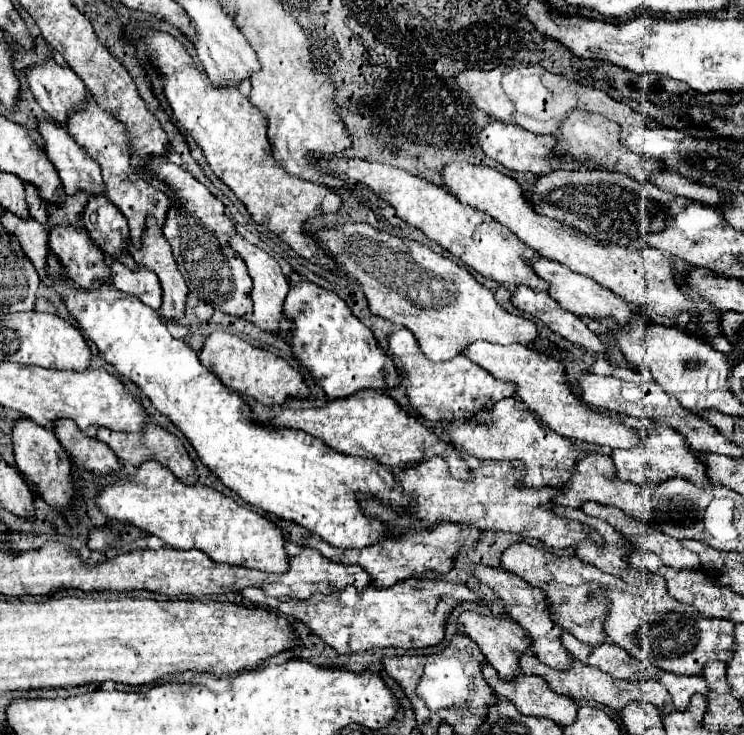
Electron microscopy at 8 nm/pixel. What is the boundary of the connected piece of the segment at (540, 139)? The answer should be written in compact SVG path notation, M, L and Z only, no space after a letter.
M491 121L489 125L485 125L481 129L477 143L487 157L499 161L503 167L513 169L513 171L531 171L535 175L545 175L545 173L555 171L555 169L571 169L571 171L573 169L585 169L585 167L573 163L571 159L551 155L551 149L555 147L553 135L533 135L533 133L529 133L517 125L505 125L501 121Z

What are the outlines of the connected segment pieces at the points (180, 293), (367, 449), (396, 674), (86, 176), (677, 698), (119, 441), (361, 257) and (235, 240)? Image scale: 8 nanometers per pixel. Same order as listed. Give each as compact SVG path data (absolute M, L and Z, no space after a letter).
M153 217L147 219L141 245L137 247L131 243L129 253L133 255L137 265L149 267L157 273L163 287L163 305L159 309L161 317L181 319L185 315L187 285L177 269L177 261L171 253L171 245L163 237L163 231Z
M361 389L345 399L333 399L333 401L325 399L325 401L319 401L319 405L315 403L309 407L299 407L299 409L265 407L257 401L249 401L249 407L261 425L305 431L321 439L333 451L343 453L343 455L357 455L357 457L373 459L387 467L413 467L421 461L429 460L433 455L441 455L441 457L445 455L449 473L453 477L457 479L469 477L469 467L463 461L463 455L457 453L451 443L443 441L439 435L435 435L419 419L403 411L389 395L381 391Z
M401 655L383 659L383 669L405 691L413 709L421 709L421 701L417 701L417 685L421 685L421 665L425 665L425 655Z
M43 117L37 121L37 129L45 141L45 153L61 177L65 193L73 193L73 189L81 189L81 191L91 193L91 195L103 193L103 181L101 181L99 165L87 155L87 151L81 145L77 145L77 141L69 135L65 125L59 125L51 117Z
M657 673L655 679L663 679L663 685L665 689L669 691L671 695L671 701L673 701L673 707L677 711L685 711L689 707L689 697L693 693L707 693L709 687L705 685L705 679L703 677L685 677L685 675L675 675L675 673Z
M153 421L145 423L145 427L143 427L141 431L137 431L137 433L115 432L111 431L111 429L107 429L107 427L99 427L95 437L97 437L99 441L107 443L107 445L113 449L113 453L115 453L123 463L127 463L127 465L137 467L137 465L141 465L141 461L153 459L153 461L159 461L161 465L169 467L169 469L173 471L173 475L177 475L181 481L187 481L187 479L193 477L193 473L195 473L195 465L193 465L193 461L191 461L187 449L183 447L181 439L179 439L177 435L169 433L165 427L153 423Z
M343 223L335 225L335 229L319 229L315 231L315 239L319 239L325 245L325 249L333 255L335 263L361 285L371 313L407 327L421 345L421 351L431 361L445 361L449 357L455 357L457 353L461 353L465 345L469 345L469 341L477 339L499 345L509 343L531 345L531 341L537 337L537 327L533 321L527 321L523 317L505 311L501 305L497 305L493 293L483 285L479 285L475 277L465 271L465 267L459 267L451 259L435 253L433 249L429 249L419 241L393 237L367 223Z
M233 233L231 235L231 239L229 239L229 245L237 251L237 255L245 261L245 265L247 265L247 271L249 271L249 275L251 275L251 279L253 279L253 293L251 293L251 297L253 297L253 303L255 303L255 313L253 313L253 317L251 317L251 321L257 325L257 327L261 327L263 331L267 331L267 333L277 333L277 331L285 331L285 329L291 329L291 325L285 321L285 317L283 317L283 313L281 313L281 305L283 305L283 301L285 301L285 295L287 295L287 277L281 273L281 267L279 267L279 263L271 257L271 255L267 255L263 249L259 249L259 247L255 247L253 243L249 243L241 233Z

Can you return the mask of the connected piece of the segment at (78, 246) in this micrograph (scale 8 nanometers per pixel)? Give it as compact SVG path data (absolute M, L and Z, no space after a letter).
M57 225L49 231L49 247L65 267L65 275L77 281L79 289L99 285L109 279L109 267L103 261L103 251L91 241L81 225Z

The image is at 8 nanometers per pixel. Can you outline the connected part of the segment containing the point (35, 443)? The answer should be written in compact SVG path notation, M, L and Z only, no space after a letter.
M21 417L13 425L13 451L17 469L37 485L39 495L51 505L51 507L67 507L73 497L73 483L71 483L71 459L55 433L51 429L45 429L37 425L35 421L29 421L27 417Z

